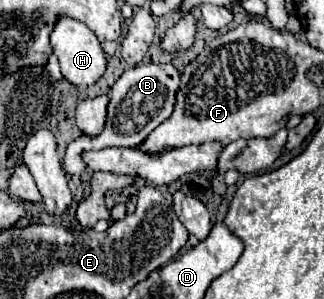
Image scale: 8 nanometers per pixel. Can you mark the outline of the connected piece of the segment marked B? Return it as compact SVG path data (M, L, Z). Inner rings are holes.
M142 63L126 73L120 75L120 79L112 85L108 91L110 105L108 105L108 119L106 127L96 137L78 137L74 139L66 153L64 153L64 171L70 175L80 175L86 165L80 159L80 153L86 149L102 149L102 147L136 147L140 145L150 131L154 131L160 123L164 123L176 103L176 91L180 87L180 71L172 63Z

